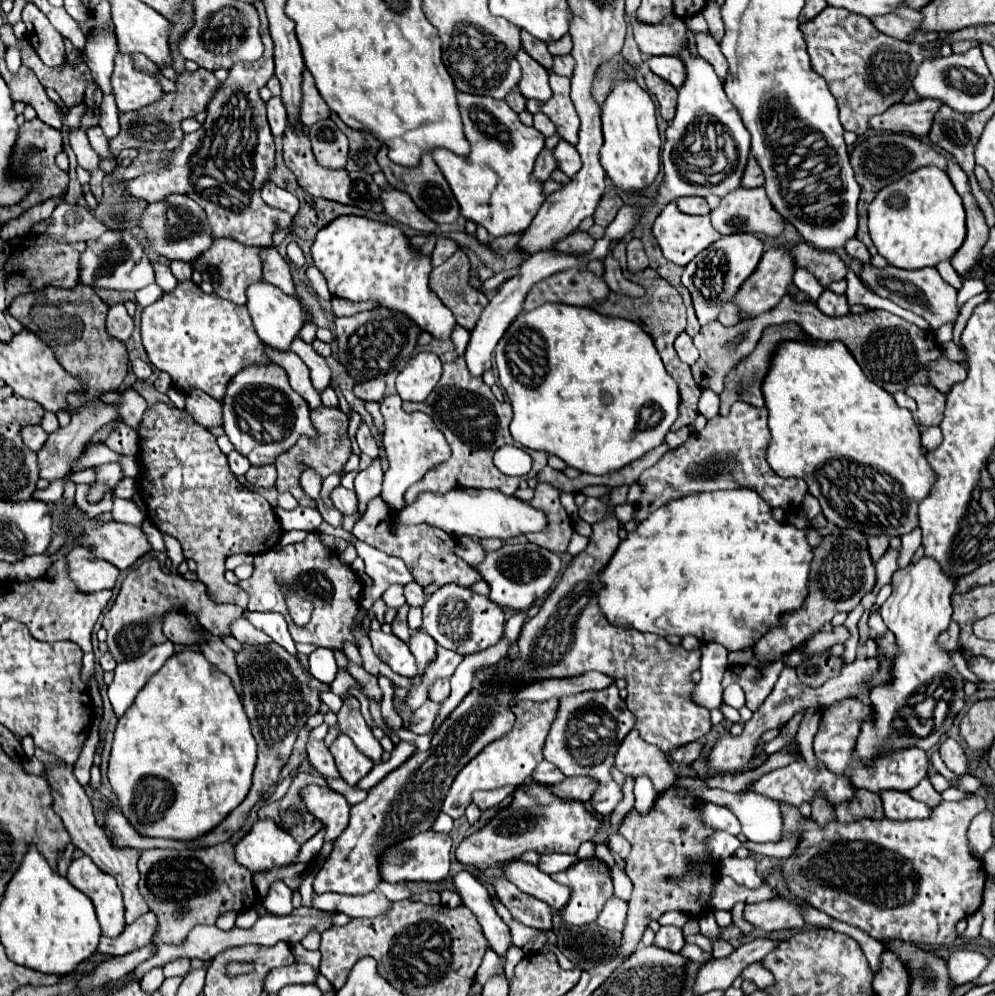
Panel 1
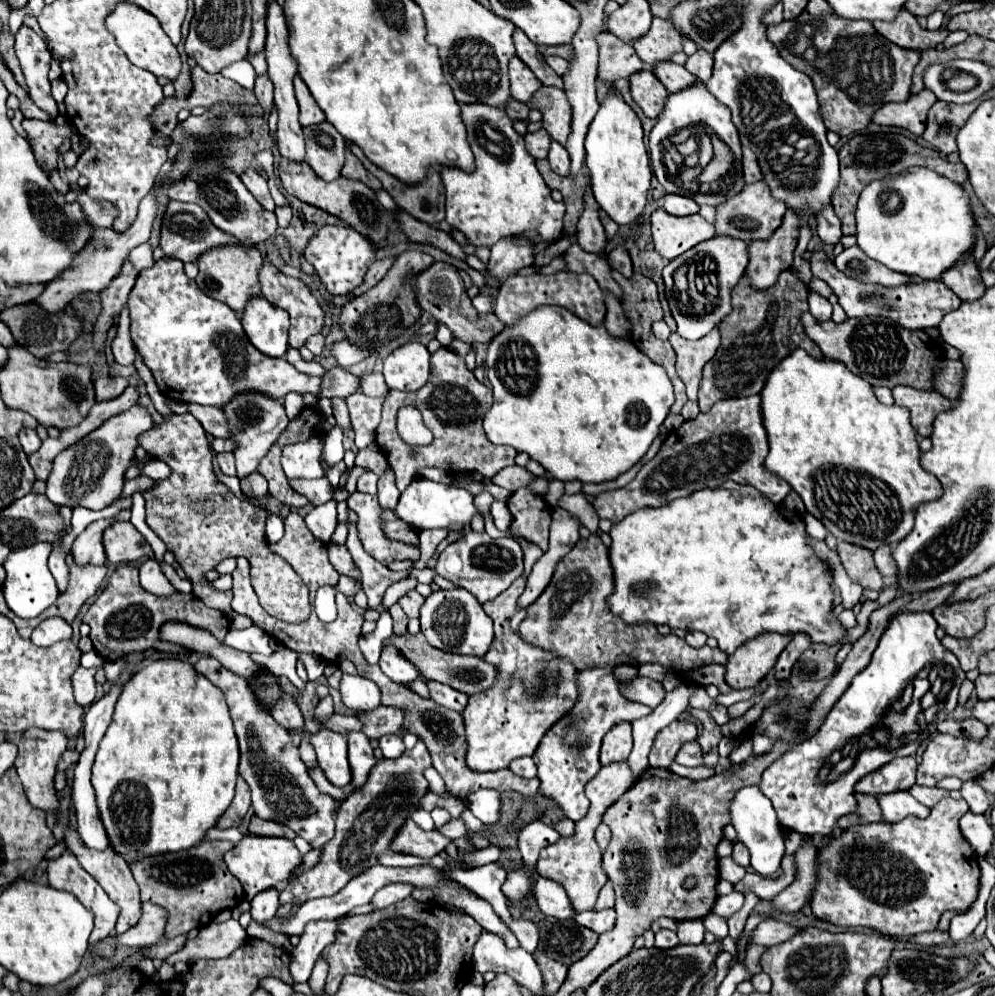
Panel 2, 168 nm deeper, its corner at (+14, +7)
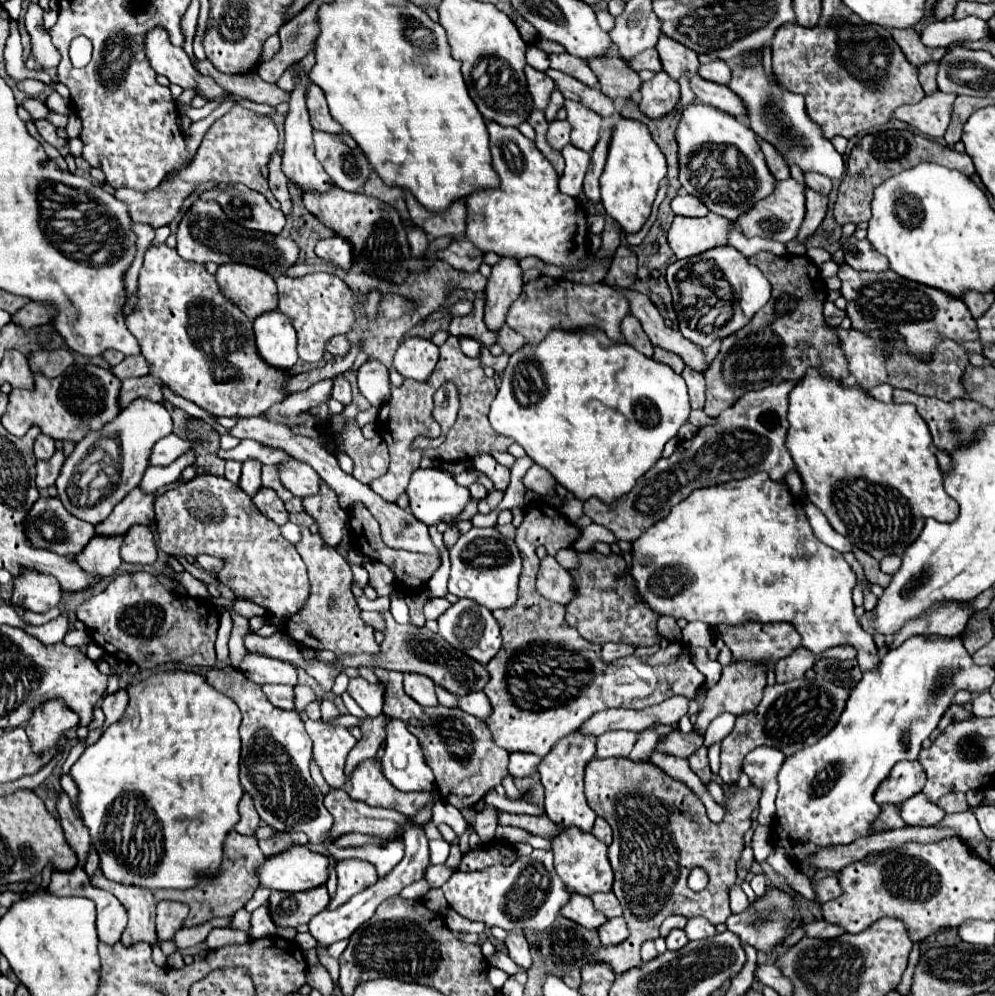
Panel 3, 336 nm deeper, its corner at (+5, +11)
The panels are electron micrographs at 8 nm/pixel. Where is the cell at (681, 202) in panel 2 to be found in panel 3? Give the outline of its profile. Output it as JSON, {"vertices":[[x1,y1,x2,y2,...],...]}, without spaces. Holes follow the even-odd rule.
{"vertices":[[682,193,682,195,676,195,672,199,672,211,676,215,684,215,684,217,704,217,708,213,706,205,700,203,700,199,688,195,688,193]]}

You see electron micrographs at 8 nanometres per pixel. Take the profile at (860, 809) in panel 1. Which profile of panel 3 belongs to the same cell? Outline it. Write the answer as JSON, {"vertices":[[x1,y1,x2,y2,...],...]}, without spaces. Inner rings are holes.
{"vertices":[[886,805,882,807,882,815,878,817,878,823,874,823,874,827,878,831,886,831,886,829,900,829,904,827,904,819,900,817,900,809,894,805]]}

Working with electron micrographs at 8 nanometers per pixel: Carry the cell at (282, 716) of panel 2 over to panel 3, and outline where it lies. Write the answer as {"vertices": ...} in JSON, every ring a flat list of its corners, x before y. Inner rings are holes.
{"vertices":[[262,685,268,701,280,709,294,709,294,689,286,685]]}

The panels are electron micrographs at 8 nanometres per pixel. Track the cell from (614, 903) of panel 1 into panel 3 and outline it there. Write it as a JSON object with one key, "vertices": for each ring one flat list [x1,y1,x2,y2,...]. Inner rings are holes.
{"vertices":[[614,917,614,919,608,919,600,929,598,929,598,935,600,935,600,941,602,945,618,945,622,941,626,941,626,937,630,935,628,933,628,927,626,927,626,921,624,917]]}

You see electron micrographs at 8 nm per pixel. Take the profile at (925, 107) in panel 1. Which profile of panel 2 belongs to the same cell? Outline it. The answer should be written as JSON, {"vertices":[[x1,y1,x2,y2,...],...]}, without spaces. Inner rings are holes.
{"vertices":[[923,89,903,103,885,103,881,109,875,111,871,121,875,125,903,127,913,135,921,135,925,129,927,111,929,107,933,107,935,101,937,97,929,89]]}

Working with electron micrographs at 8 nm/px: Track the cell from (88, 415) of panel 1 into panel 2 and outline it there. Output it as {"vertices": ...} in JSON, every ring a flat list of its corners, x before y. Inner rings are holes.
{"vertices":[[97,377,95,379,95,397,97,397,97,403,115,399,117,395,121,395,125,391,127,385,129,383,123,377]]}

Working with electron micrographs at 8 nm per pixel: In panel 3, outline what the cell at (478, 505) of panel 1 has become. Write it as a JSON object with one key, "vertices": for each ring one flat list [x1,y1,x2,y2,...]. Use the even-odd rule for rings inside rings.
{"vertices":[[436,467,416,469,406,487,406,495,414,517,426,525,436,525,446,517,456,519,470,503,468,489,456,485,448,473]]}

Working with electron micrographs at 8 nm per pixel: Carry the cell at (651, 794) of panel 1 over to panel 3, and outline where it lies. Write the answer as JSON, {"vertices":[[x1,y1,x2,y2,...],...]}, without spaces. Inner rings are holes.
{"vertices":[[694,621,694,623,688,623,684,629,682,629,683,643,690,647,703,647,710,648,714,644,712,639,712,627,702,623,702,621]]}

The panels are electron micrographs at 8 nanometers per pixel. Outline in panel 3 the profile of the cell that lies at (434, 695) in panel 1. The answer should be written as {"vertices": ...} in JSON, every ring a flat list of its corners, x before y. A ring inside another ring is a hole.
{"vertices":[[476,691,474,695,464,695,460,697,460,709,478,717,478,719,486,719,492,715,492,705,488,701,488,697,482,691]]}

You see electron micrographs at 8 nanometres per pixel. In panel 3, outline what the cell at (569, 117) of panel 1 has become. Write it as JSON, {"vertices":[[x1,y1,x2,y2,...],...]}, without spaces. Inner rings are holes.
{"vertices":[[566,101,564,103,568,111,568,121,572,125,572,145,590,153,600,137,600,127,602,127,602,117,588,107,584,107,578,101]]}

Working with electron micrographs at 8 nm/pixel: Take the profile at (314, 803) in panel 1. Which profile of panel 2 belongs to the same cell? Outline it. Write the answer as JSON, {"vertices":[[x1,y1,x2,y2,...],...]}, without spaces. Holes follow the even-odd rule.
{"vertices":[[203,655,195,663,195,669,207,679,211,679,211,683,225,693,231,719,235,723,235,733,239,739,239,775,245,777,251,787,255,813,265,819,277,819,285,823,287,827,297,831,297,835,301,835,305,841,309,841,315,849,321,849,335,835,333,815,337,811,337,801,317,789,317,785,307,773,305,763,299,757,299,749,293,743,291,735,267,711,261,711,261,707,253,703,253,695,249,695,247,681,235,675,233,671,225,669,217,659]]}

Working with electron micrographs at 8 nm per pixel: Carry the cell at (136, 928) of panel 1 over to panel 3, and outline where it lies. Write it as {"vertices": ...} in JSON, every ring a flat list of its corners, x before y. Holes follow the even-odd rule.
{"vertices":[[160,901,156,911,156,931,158,939,172,939,178,929,182,929,184,919,188,915,188,907,178,901]]}

